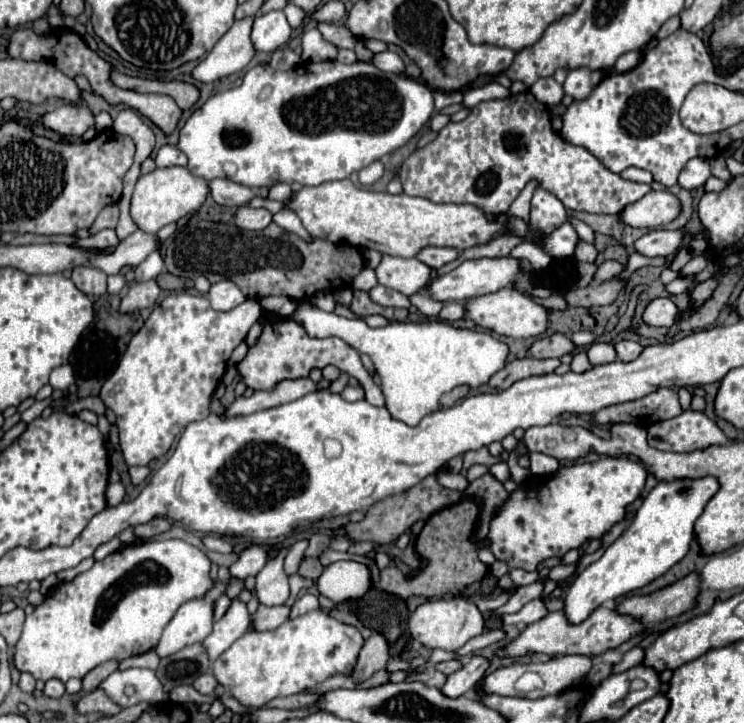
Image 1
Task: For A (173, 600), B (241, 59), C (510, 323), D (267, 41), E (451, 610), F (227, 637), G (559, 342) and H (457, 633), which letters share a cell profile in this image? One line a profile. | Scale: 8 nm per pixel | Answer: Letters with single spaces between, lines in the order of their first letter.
A
B
C
D
E H
F
G

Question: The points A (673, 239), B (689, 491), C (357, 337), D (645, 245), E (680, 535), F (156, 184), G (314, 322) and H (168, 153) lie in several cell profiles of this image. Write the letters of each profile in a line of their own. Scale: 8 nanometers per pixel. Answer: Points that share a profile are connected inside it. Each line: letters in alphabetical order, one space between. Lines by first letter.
A D
B E
C G
F
H

